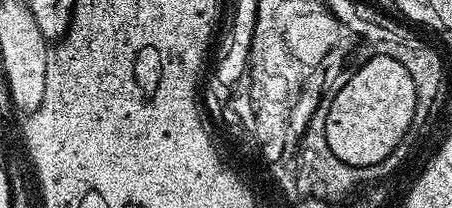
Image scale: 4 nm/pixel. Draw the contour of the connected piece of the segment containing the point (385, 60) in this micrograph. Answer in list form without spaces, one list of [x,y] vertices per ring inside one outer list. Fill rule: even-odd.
[[[371,56],[364,59],[361,68],[340,85],[327,108],[327,113],[323,112],[321,116],[321,127],[328,146],[333,150],[333,154],[337,154],[337,158],[341,158],[341,162],[354,168],[368,168],[380,164],[399,146],[409,130],[410,123],[416,117],[415,91],[405,66],[401,66],[401,62],[393,62],[393,58],[388,56]]]

